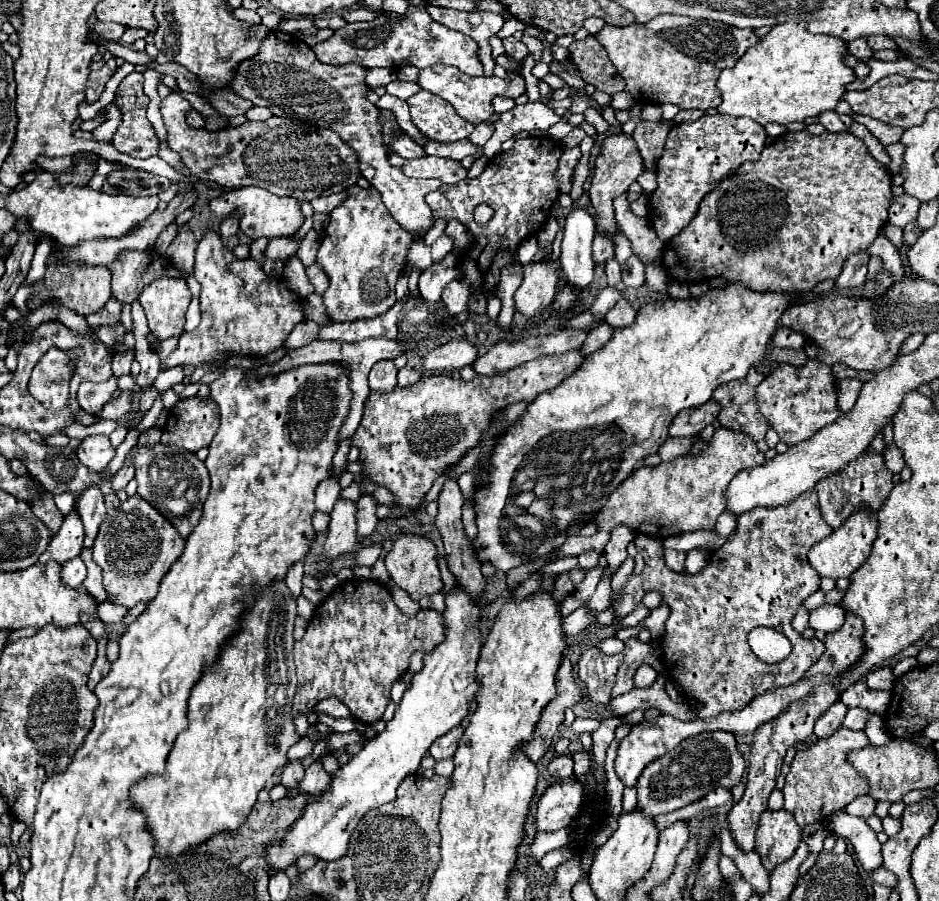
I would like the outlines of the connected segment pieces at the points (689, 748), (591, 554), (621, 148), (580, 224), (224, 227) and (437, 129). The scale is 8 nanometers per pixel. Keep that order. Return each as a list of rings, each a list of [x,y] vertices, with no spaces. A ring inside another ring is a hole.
[[[703,731],[683,741],[679,747],[675,747],[675,751],[647,765],[647,769],[641,773],[637,781],[637,797],[639,797],[637,807],[651,817],[671,813],[705,797],[715,787],[727,787],[727,789],[735,787],[741,781],[743,769],[745,761],[737,749],[733,733]]]
[[[595,549],[583,551],[581,555],[577,555],[577,561],[579,561],[579,569],[583,569],[583,571],[589,571],[589,569],[593,569],[593,567],[597,565],[599,557],[601,557],[601,553],[599,553],[599,551],[595,551]]]
[[[617,133],[617,135],[607,135],[601,155],[595,159],[595,167],[593,167],[593,179],[591,179],[591,189],[589,189],[589,197],[593,207],[599,213],[597,219],[597,229],[603,233],[617,233],[617,223],[615,223],[615,213],[613,213],[613,199],[621,193],[627,191],[627,187],[643,173],[643,159],[637,151],[637,145],[631,137],[627,137],[625,133]]]
[[[583,195],[577,207],[567,215],[563,243],[561,243],[561,265],[567,285],[575,285],[579,293],[593,281],[593,259],[591,241],[595,237],[595,219],[585,211],[589,197]]]
[[[231,213],[223,223],[221,223],[221,237],[225,239],[225,237],[229,237],[231,233],[239,233],[239,215],[235,215],[235,213]]]
[[[419,91],[411,99],[407,99],[407,105],[415,127],[433,141],[459,141],[469,137],[469,133],[475,129],[475,125],[463,121],[463,117],[457,115],[455,107],[449,101],[431,91]]]

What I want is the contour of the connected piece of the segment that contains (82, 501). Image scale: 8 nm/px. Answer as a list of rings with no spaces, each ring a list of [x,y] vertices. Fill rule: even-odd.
[[[91,487],[87,489],[83,495],[77,497],[77,515],[83,521],[85,527],[85,539],[83,539],[83,549],[91,549],[97,537],[97,529],[105,519],[105,503],[103,503],[103,493],[99,487]]]

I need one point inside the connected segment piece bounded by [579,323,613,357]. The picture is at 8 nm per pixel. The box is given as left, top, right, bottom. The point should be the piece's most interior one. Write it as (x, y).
(600, 335)

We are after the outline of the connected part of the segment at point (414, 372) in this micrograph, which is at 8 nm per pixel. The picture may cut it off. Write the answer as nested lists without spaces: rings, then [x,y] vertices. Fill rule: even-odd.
[[[407,365],[407,367],[403,367],[403,369],[398,370],[398,385],[400,387],[414,385],[421,379],[421,375],[423,375],[423,373],[421,373],[417,367],[411,367],[411,365]]]

